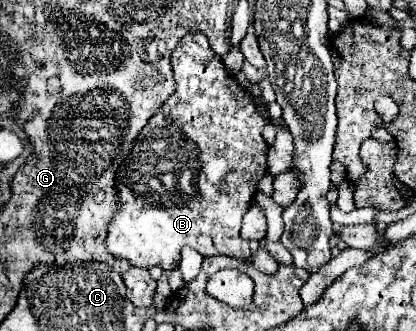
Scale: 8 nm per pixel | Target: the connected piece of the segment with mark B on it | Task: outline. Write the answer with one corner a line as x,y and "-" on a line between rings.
188,32
184,40
176,44
172,52
172,70
176,92
162,104
156,116
148,120
128,158
116,170
114,186
118,208
108,224
104,244
112,256
124,258
140,268
152,268
156,264
164,270
172,268
180,260
182,246
192,246
202,256
226,254
246,260
250,258
250,246
240,238
240,222
252,204
260,178
266,174
268,146
262,138
266,118
258,114
254,96
226,70
202,32

